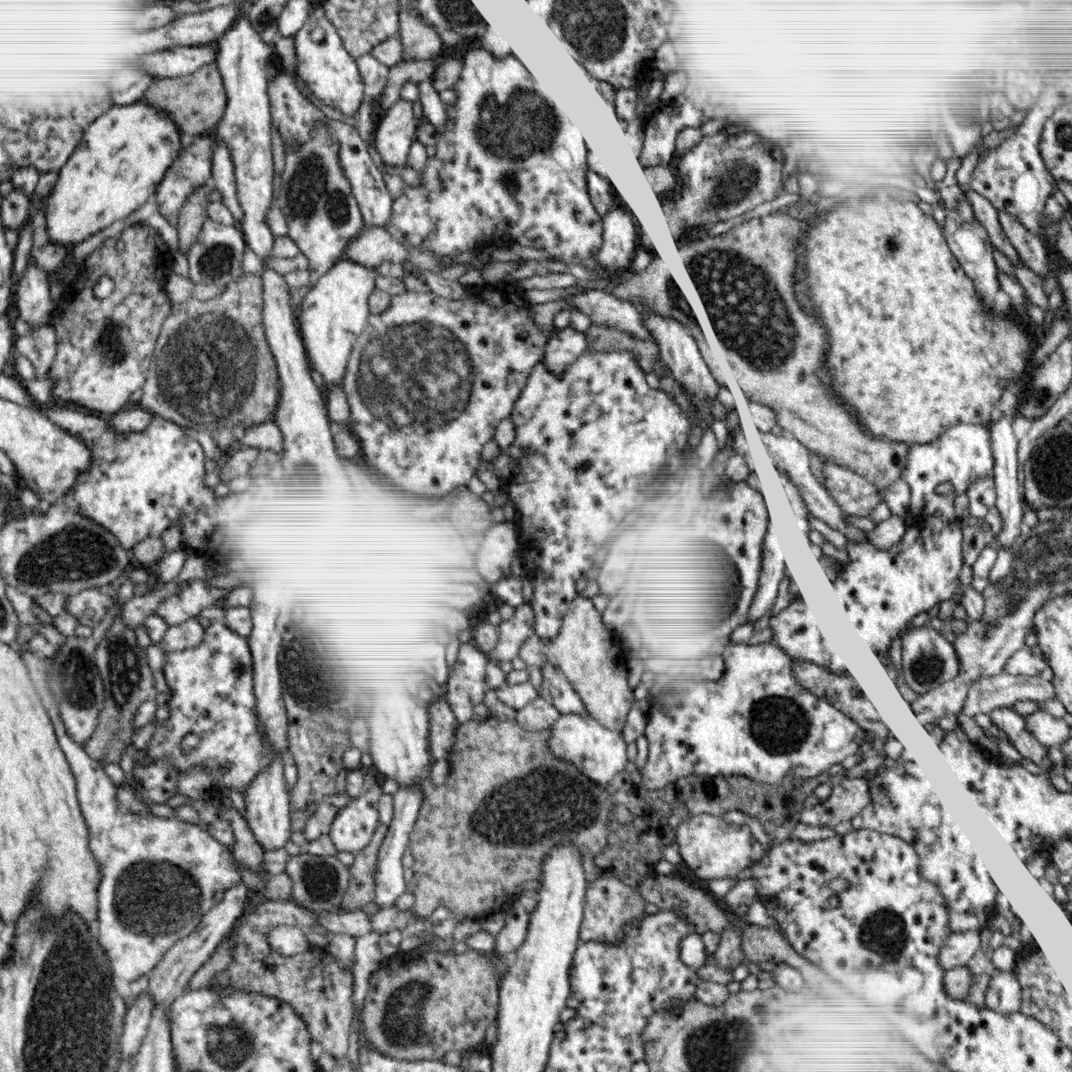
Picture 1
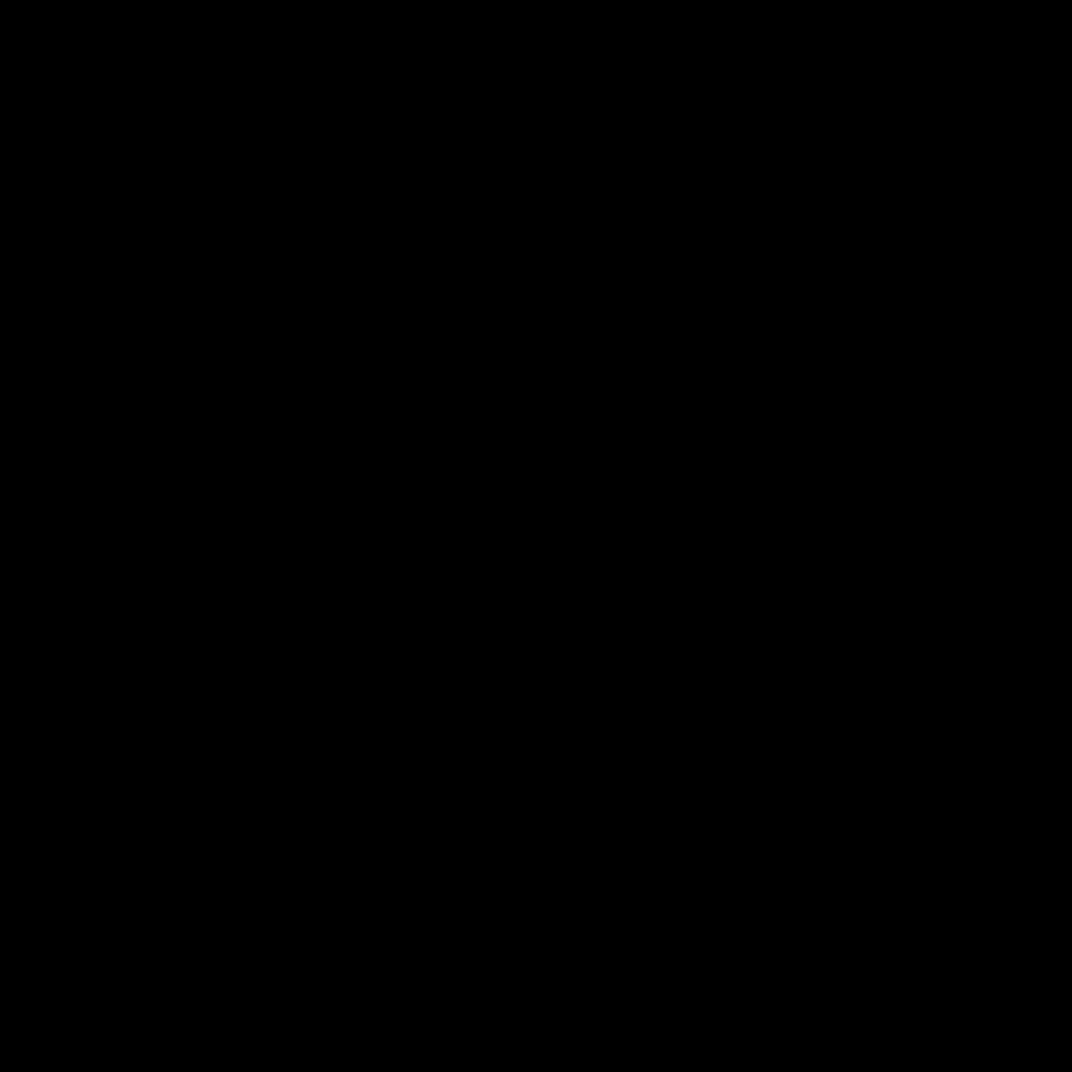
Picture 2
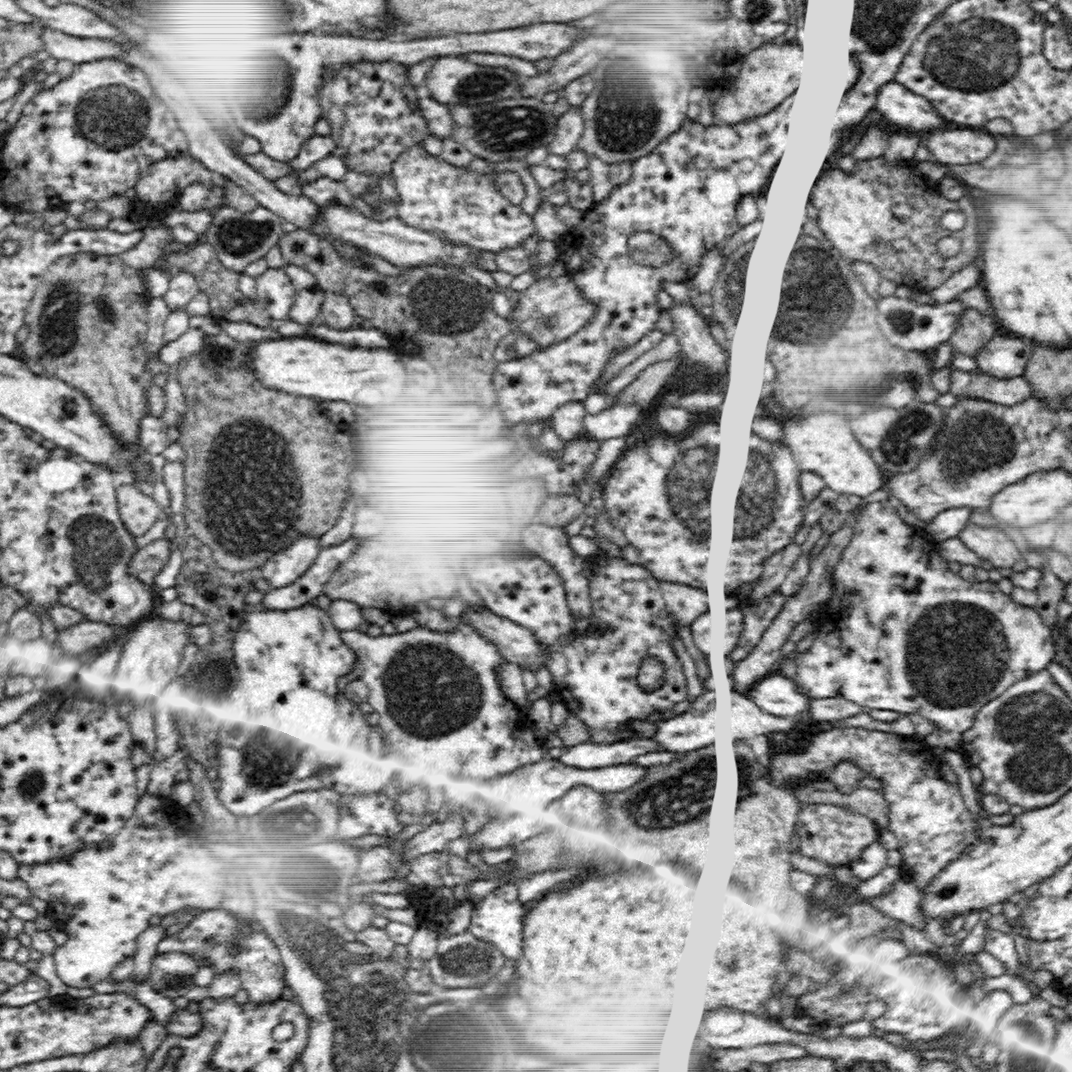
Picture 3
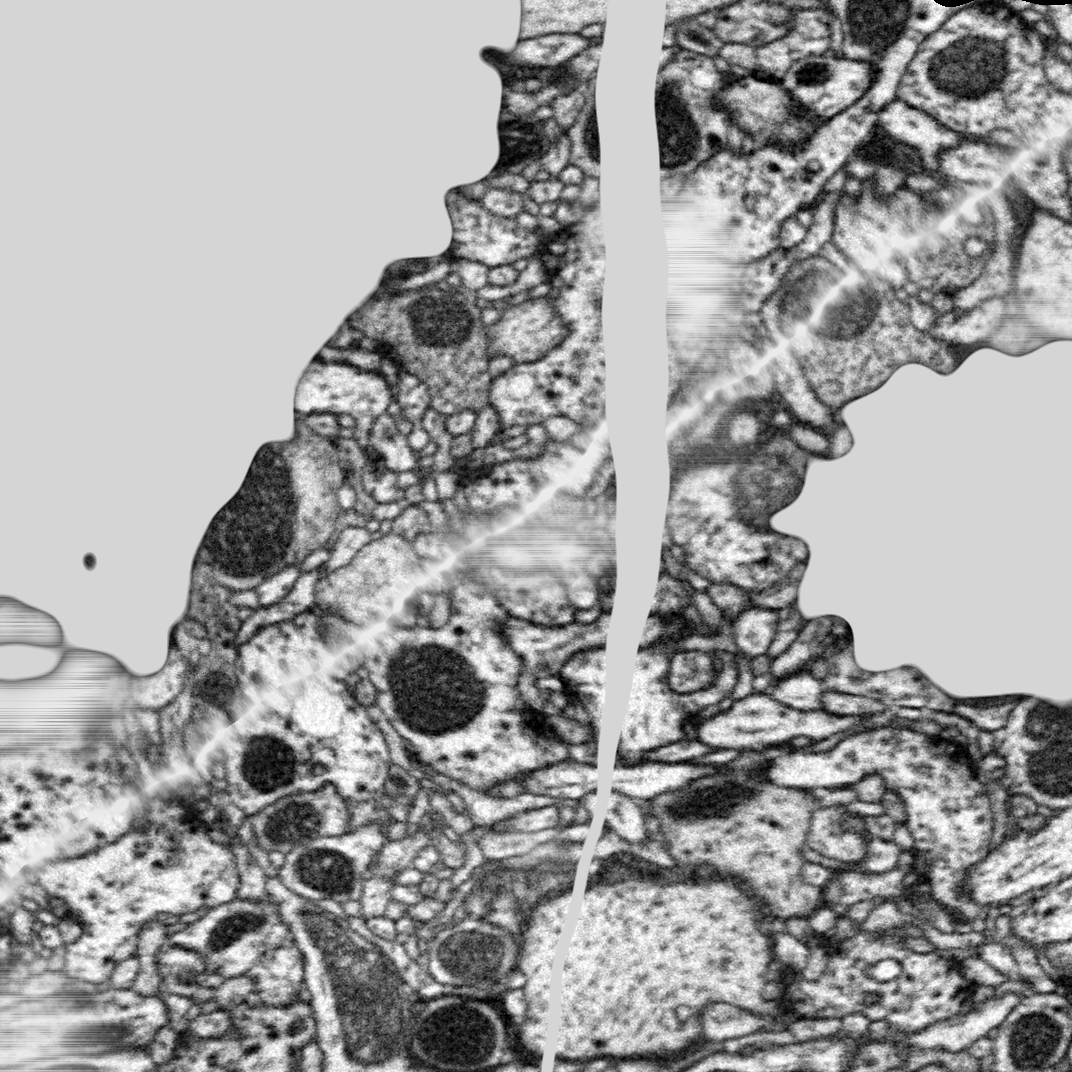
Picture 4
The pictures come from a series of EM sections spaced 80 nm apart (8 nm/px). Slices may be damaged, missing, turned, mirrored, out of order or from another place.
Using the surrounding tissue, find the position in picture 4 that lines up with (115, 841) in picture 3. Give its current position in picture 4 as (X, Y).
(125, 832)

